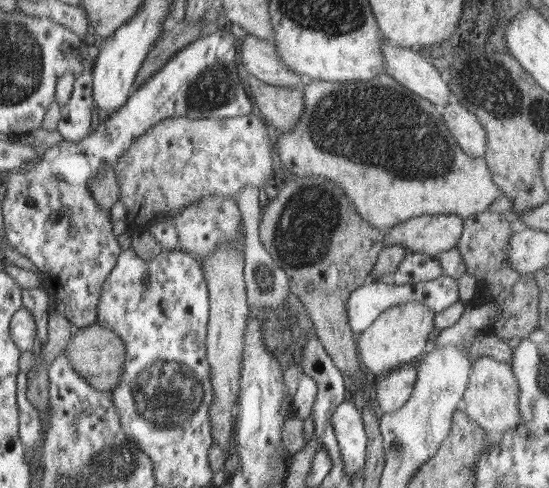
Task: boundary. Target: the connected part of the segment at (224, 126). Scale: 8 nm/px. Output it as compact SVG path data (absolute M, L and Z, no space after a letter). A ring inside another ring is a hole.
M256 114L233 118L212 118L194 120L192 118L166 118L158 122L138 140L123 157L118 156L115 175L121 188L120 201L126 207L125 228L134 238L146 233L156 224L173 222L174 218L190 203L206 197L232 197L234 200L242 187L252 185L263 190L268 178L274 178L272 138L268 136L266 124Z

